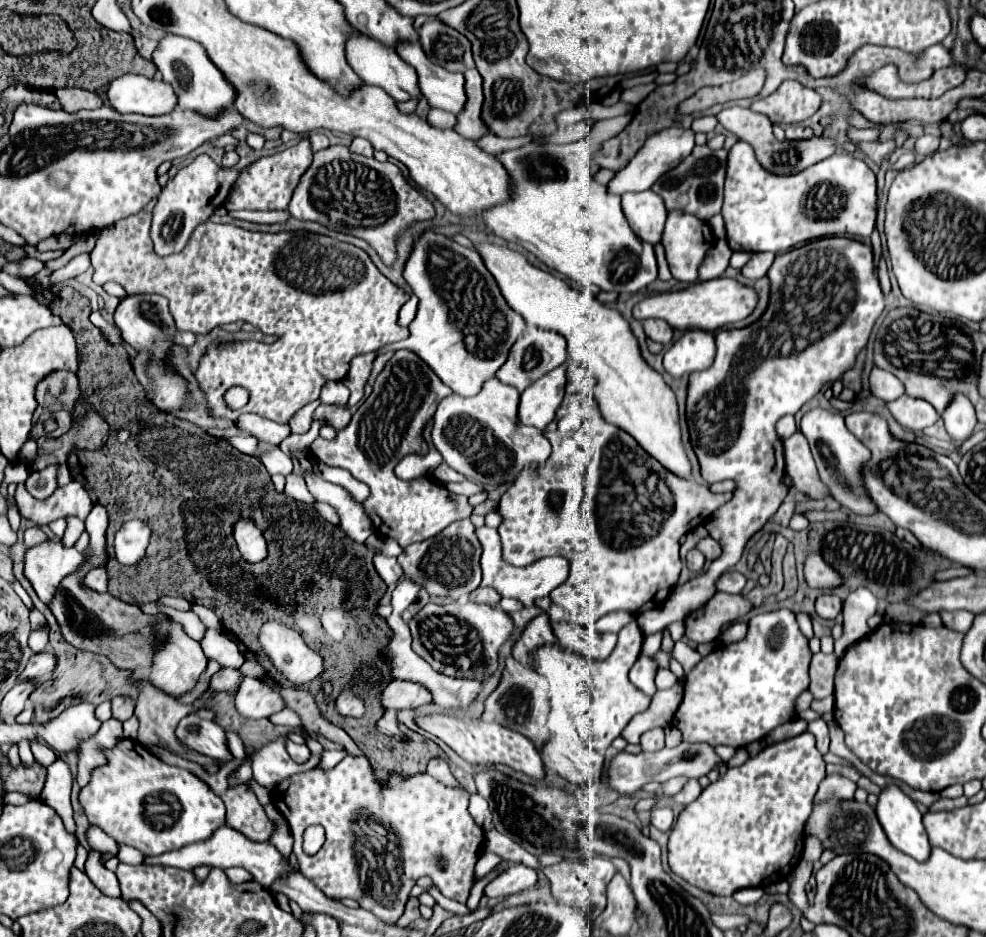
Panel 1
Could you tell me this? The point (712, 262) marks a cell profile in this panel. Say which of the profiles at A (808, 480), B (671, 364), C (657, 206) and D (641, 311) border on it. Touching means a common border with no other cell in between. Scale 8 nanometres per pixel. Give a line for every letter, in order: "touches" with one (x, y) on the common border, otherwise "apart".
A: apart
B: apart
C: apart
D: touches (710, 279)

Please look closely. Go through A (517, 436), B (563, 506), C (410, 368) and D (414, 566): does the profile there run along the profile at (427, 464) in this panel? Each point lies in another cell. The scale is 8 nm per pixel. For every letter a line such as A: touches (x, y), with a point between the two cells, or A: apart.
A: touches (438, 451)
B: apart
C: touches (414, 477)
D: apart

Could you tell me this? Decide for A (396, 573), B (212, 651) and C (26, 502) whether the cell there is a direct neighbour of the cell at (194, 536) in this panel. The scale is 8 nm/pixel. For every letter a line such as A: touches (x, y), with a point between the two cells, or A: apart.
A: touches (376, 571)
B: touches (217, 617)
C: touches (85, 488)

